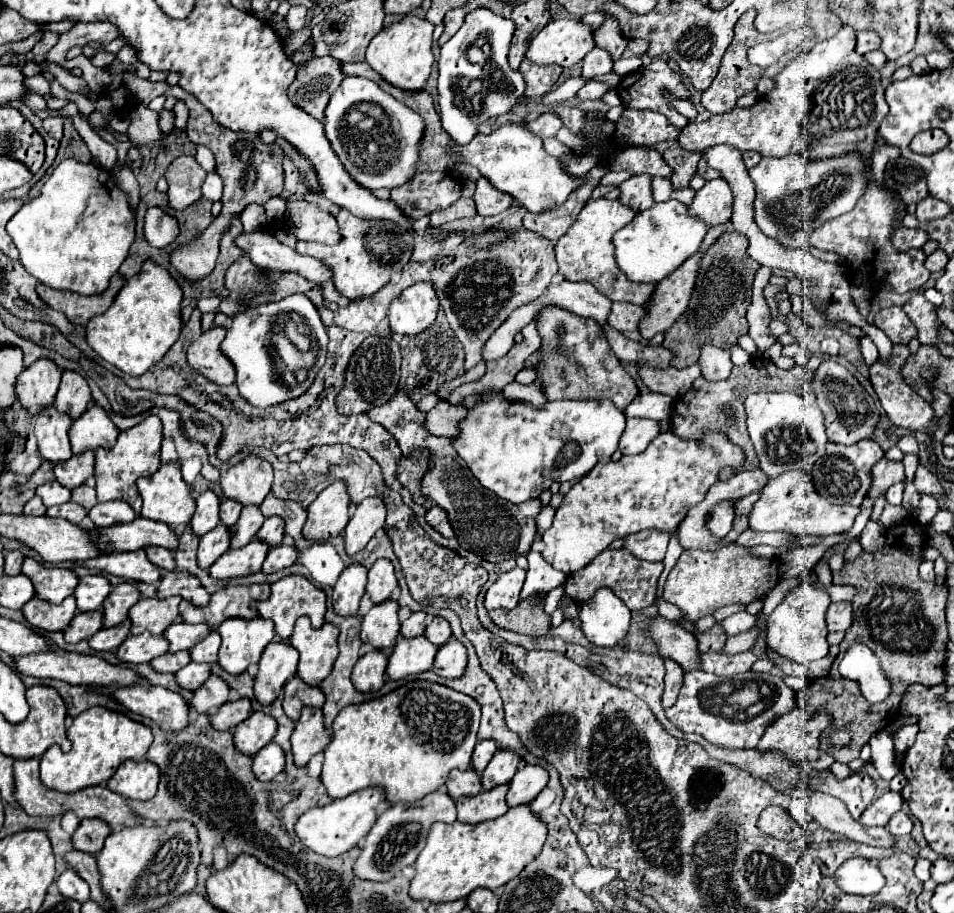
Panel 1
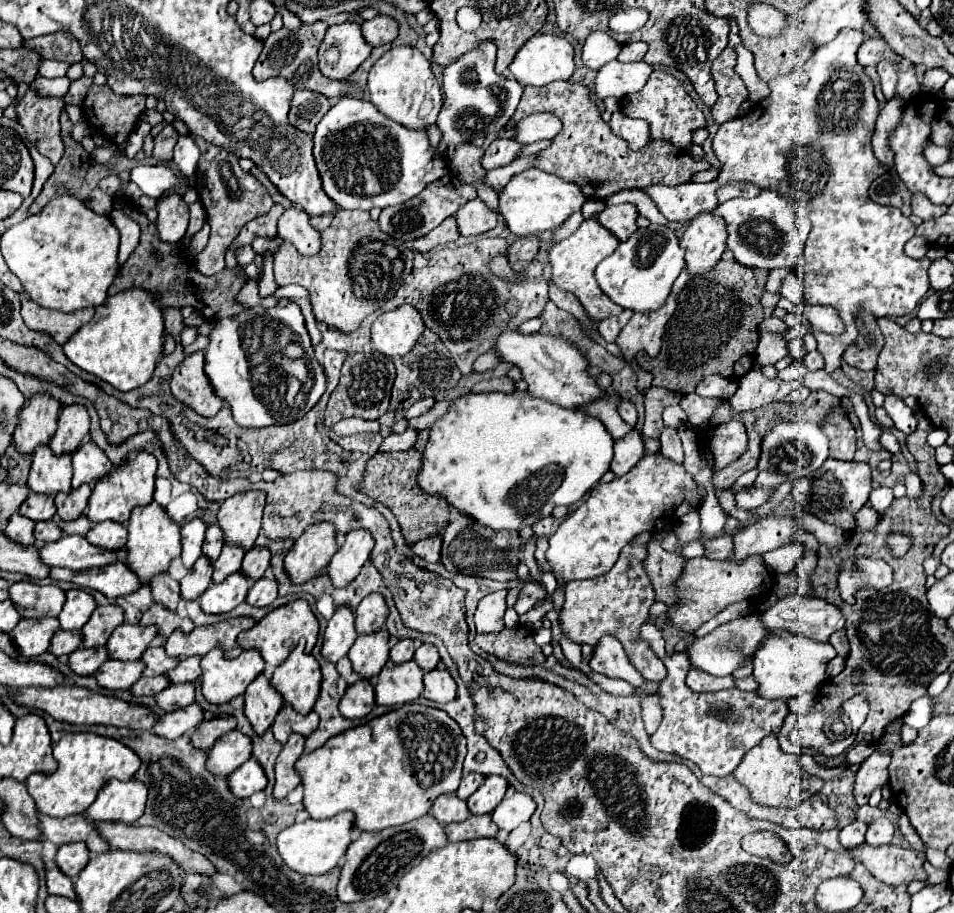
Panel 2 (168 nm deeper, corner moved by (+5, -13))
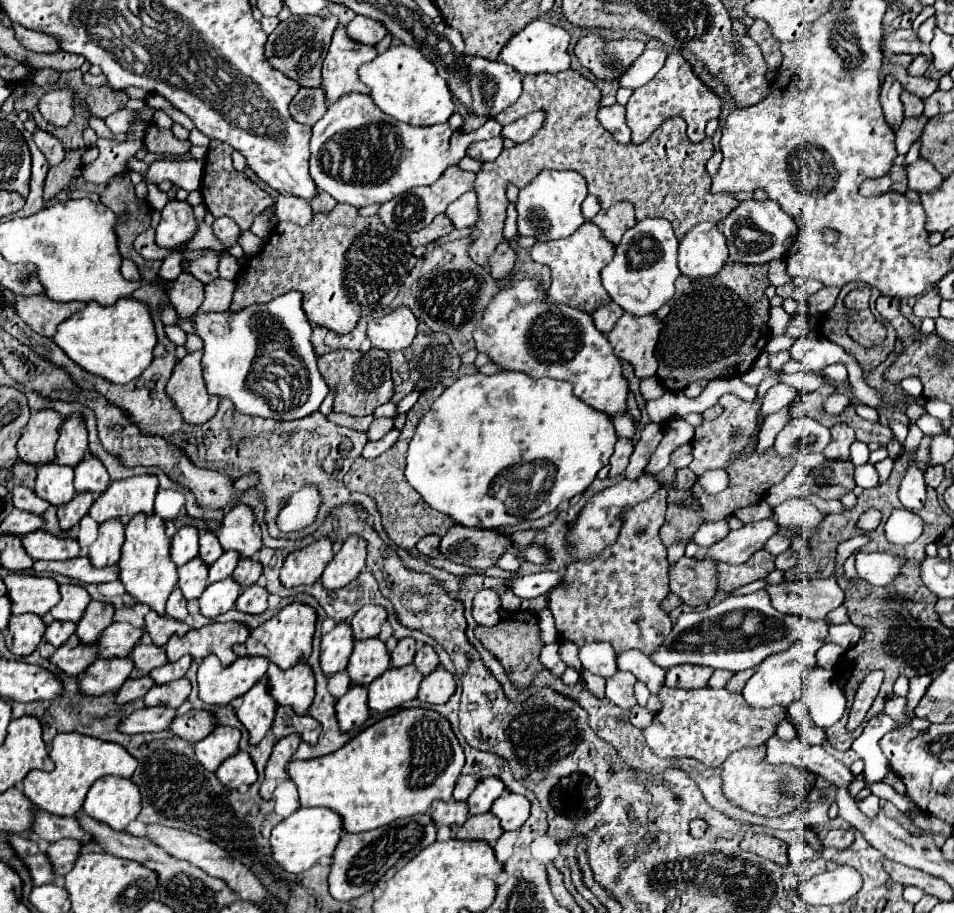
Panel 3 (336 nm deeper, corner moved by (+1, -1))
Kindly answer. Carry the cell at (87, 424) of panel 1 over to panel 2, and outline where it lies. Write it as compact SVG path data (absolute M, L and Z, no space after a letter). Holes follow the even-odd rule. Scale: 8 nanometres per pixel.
M93 440L81 444L73 452L73 488L81 484L93 484L111 468L113 464L109 462L107 454Z

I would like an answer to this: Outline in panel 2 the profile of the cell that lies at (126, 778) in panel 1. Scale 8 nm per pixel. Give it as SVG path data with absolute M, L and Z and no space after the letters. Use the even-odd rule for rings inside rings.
M109 780L97 794L97 800L85 812L91 820L117 820L133 824L141 818L147 802L147 788L141 780Z

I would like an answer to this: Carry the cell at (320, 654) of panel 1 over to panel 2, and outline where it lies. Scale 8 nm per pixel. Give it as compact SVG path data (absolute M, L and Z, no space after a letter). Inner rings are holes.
M301 642L287 660L275 668L271 684L299 714L311 712L321 688L321 670L315 656L305 652L305 642Z

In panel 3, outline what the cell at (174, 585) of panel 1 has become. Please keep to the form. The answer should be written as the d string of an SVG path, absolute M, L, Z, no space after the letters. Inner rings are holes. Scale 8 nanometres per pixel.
M149 612L145 616L145 630L151 636L151 642L155 646L165 646L173 634L185 636L189 632L189 626L185 622L173 622L167 618L157 618L157 614Z

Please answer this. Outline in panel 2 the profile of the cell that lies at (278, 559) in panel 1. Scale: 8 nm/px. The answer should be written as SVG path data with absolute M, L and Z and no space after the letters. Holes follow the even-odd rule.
M265 576L259 578L247 594L247 602L255 606L269 606L275 598L277 598L277 580Z

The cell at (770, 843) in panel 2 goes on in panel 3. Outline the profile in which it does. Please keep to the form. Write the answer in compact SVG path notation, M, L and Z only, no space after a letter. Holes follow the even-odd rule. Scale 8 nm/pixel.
M747 834L741 844L739 844L741 850L745 852L753 852L765 860L771 860L779 866L785 866L789 862L787 858L787 844L773 838L773 836L765 836L765 834Z

